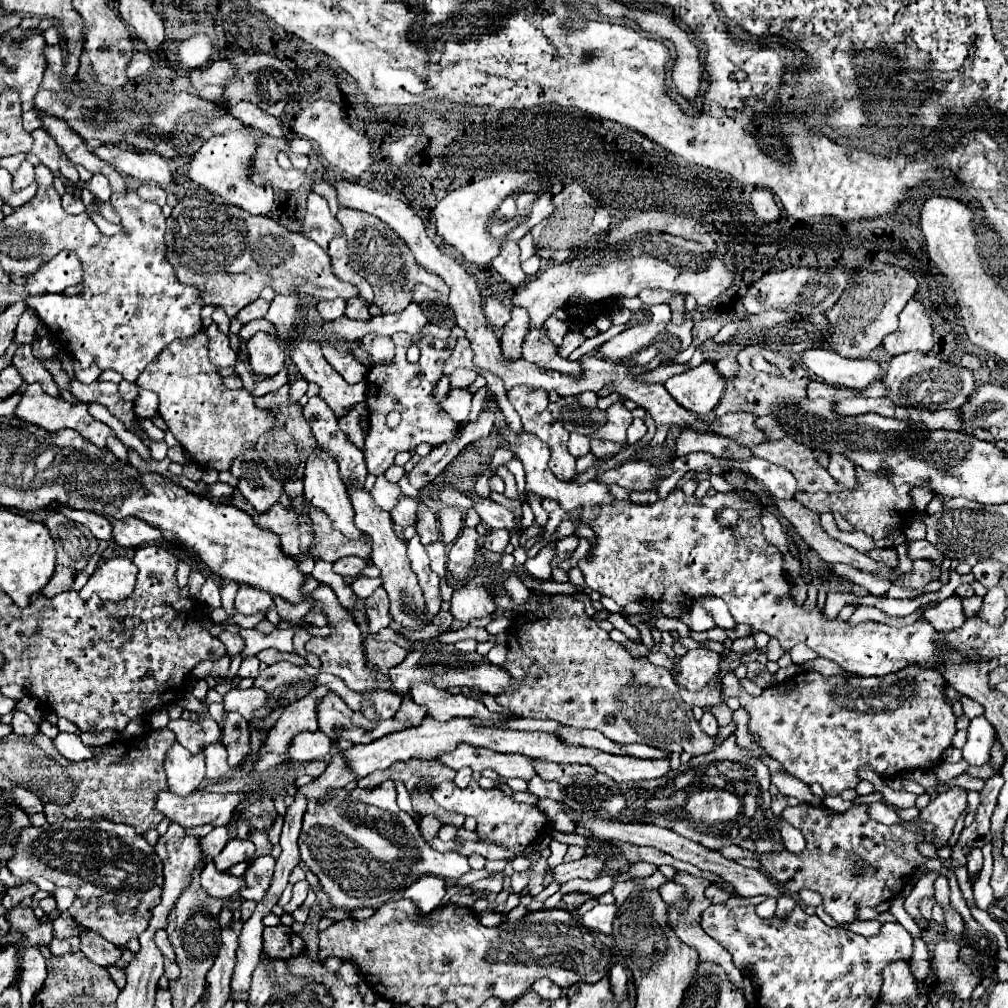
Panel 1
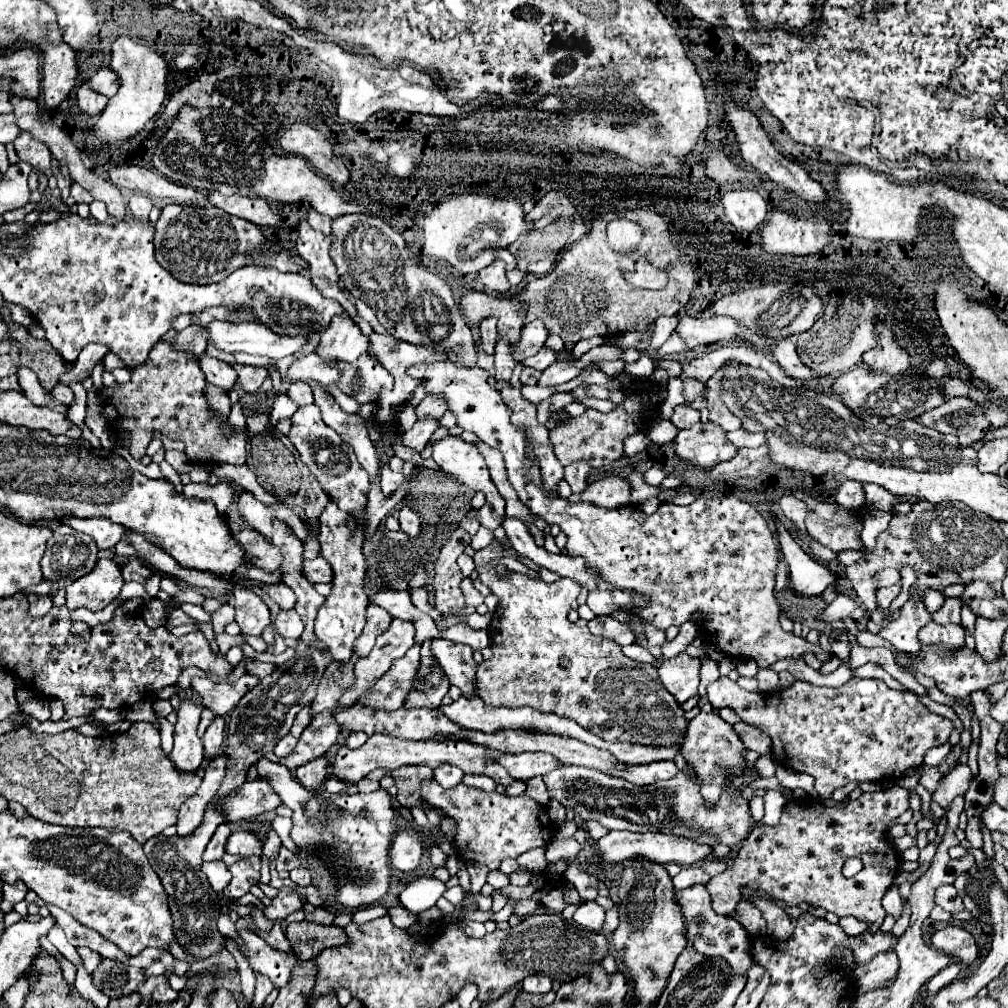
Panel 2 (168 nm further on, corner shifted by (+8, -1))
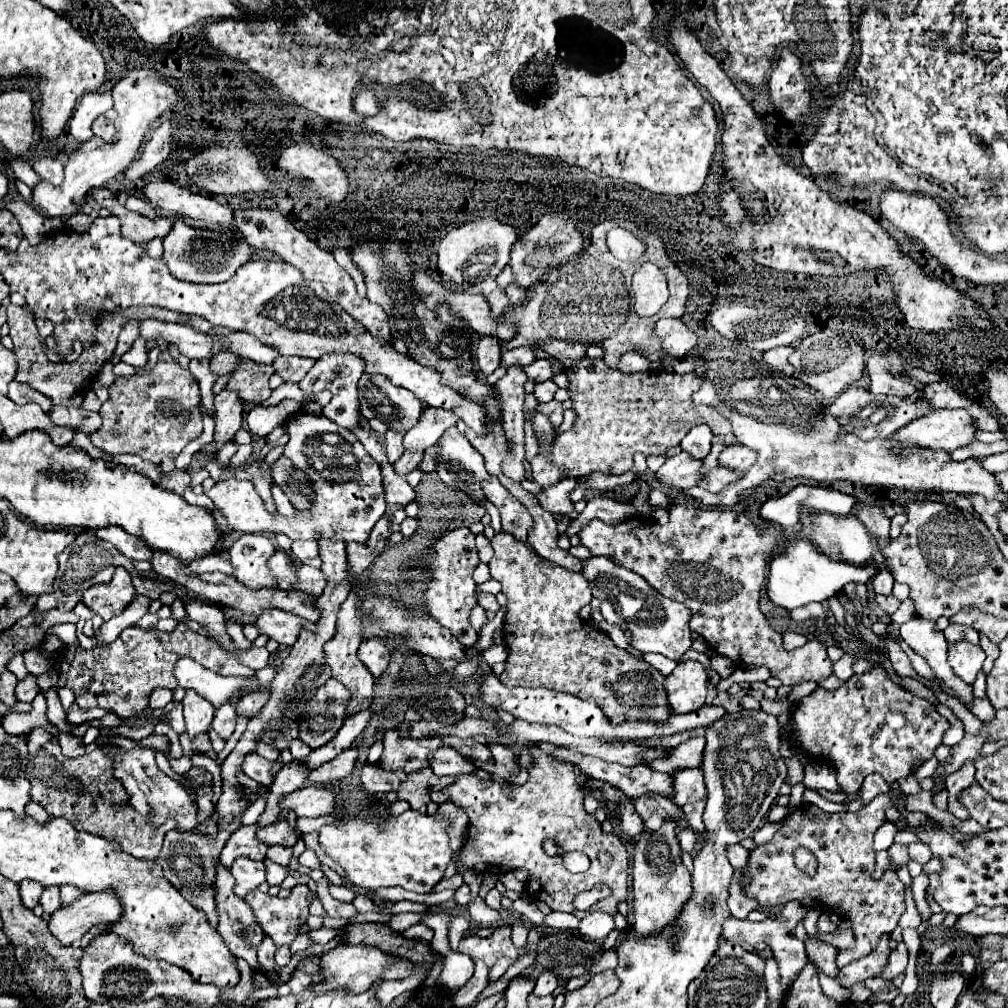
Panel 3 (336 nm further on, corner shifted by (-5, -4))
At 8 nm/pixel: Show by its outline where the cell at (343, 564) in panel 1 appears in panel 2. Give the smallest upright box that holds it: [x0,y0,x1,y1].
[302,555,334,583]

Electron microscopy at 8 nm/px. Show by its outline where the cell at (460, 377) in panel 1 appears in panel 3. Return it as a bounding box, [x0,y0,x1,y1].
[403,408,457,452]

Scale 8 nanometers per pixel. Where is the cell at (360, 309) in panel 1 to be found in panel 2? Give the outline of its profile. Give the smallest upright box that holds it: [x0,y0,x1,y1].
[316,315,370,361]

